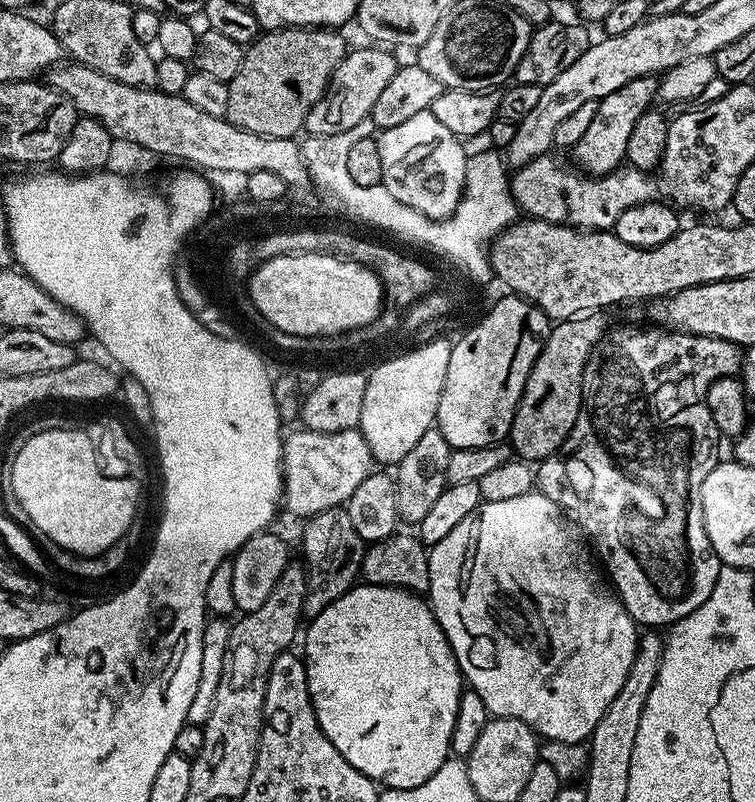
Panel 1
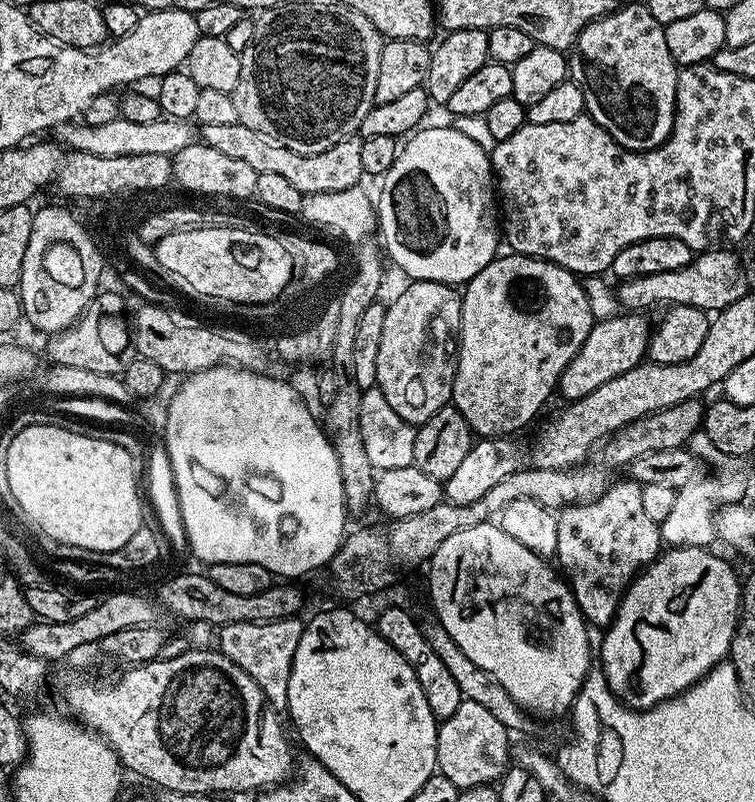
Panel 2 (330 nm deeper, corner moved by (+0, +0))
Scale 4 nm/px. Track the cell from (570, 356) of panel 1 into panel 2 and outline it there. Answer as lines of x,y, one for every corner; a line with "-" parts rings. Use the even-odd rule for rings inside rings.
624,314
628,316
612,316
609,320
597,319
592,325
586,342
574,354
570,366
560,375
558,385
559,395
565,396
565,401
580,400
586,394
598,390
602,382
610,382
610,378
618,378
618,374
626,374
626,370
637,368
645,363
648,355
650,339
650,324
643,320
640,314

